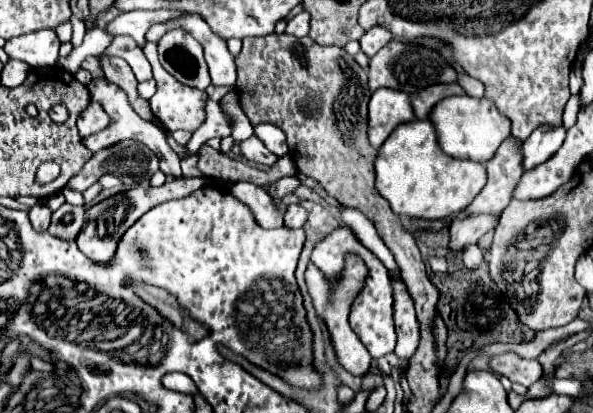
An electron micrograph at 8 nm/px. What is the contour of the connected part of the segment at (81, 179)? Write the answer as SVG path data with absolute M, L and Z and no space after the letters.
M121 140L109 148L95 152L93 158L81 168L81 172L69 180L67 188L83 192L85 188L93 186L97 182L97 178L101 178L103 174L115 174L129 188L131 186L149 186L149 180L157 170L159 170L159 158L155 156L155 152L151 152L147 146L143 146L137 140Z

